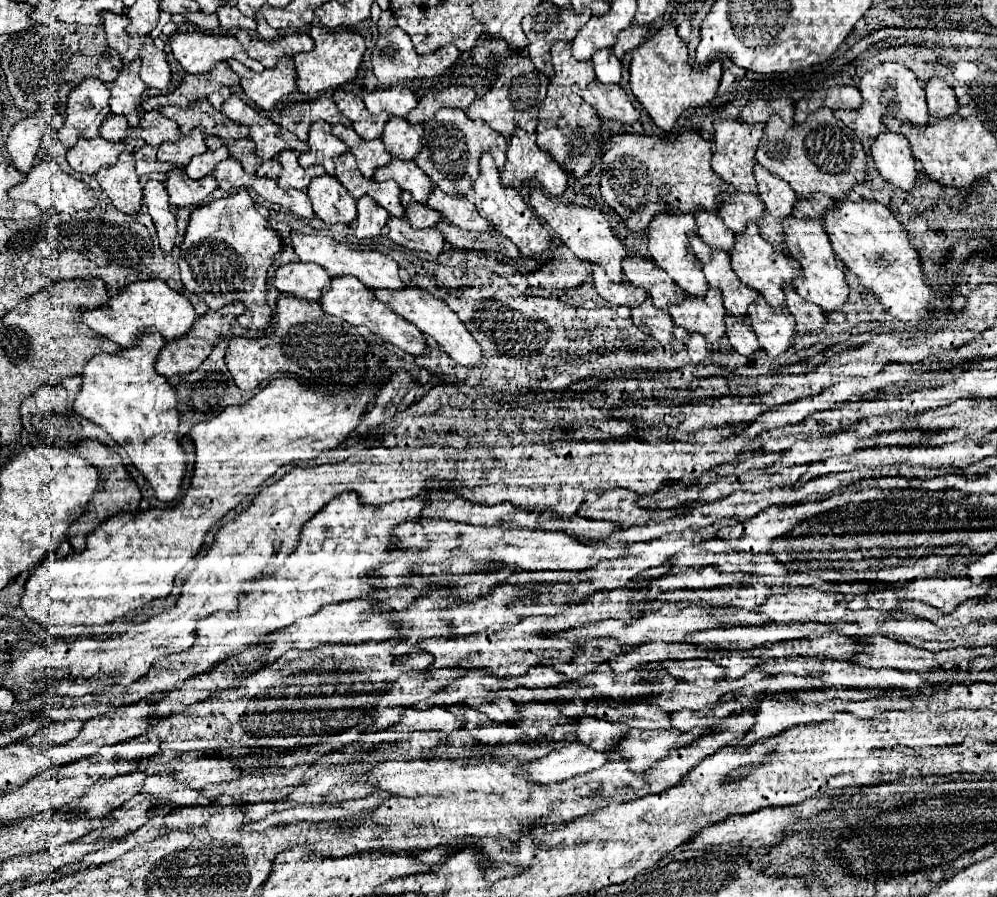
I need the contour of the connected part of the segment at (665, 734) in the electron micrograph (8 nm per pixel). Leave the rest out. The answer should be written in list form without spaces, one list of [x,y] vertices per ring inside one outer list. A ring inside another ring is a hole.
[[[630,729],[626,731],[626,739],[622,739],[622,743],[618,745],[618,751],[606,751],[606,757],[608,761],[626,759],[629,761],[631,771],[643,772],[656,761],[662,761],[672,749],[684,747],[694,739],[696,739],[694,733],[680,733],[674,729],[656,729],[656,731]]]

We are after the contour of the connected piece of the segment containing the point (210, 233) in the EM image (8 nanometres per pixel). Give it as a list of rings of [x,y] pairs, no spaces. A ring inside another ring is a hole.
[[[238,191],[192,211],[180,243],[178,267],[184,287],[200,295],[208,309],[218,311],[226,299],[238,299],[246,307],[238,323],[244,329],[266,329],[272,325],[272,311],[266,303],[266,277],[280,251],[282,245],[276,231],[256,211],[252,197],[246,191]]]

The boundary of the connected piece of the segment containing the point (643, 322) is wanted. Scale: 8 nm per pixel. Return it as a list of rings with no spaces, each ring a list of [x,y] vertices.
[[[646,297],[646,301],[632,311],[632,321],[638,329],[642,329],[644,333],[652,335],[654,339],[658,339],[662,345],[672,341],[672,329],[674,329],[674,321],[670,319],[668,311],[656,309],[650,303],[650,297]]]

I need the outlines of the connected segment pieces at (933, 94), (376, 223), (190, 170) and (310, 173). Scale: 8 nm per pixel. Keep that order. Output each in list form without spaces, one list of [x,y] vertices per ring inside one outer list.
[[[934,77],[926,83],[924,87],[926,91],[926,101],[928,101],[928,113],[936,119],[942,117],[950,117],[956,113],[958,103],[956,103],[956,95],[952,91],[952,87],[946,85],[944,79]]]
[[[364,195],[362,199],[358,199],[358,217],[356,217],[354,235],[358,239],[376,237],[376,235],[380,235],[380,231],[388,219],[390,219],[390,215],[384,211],[384,207],[380,207],[378,203],[374,203],[374,199]]]
[[[220,147],[220,149],[216,149],[216,151],[206,151],[206,153],[194,157],[194,159],[184,167],[184,171],[186,171],[186,175],[188,175],[190,179],[202,179],[202,177],[210,175],[210,173],[214,171],[214,167],[216,167],[220,161],[228,159],[228,157],[230,157],[230,153],[228,153],[226,147]]]
[[[284,149],[284,151],[280,151],[280,155],[278,155],[278,161],[280,161],[280,165],[282,165],[282,171],[280,171],[280,175],[278,175],[278,185],[282,187],[282,189],[308,189],[308,185],[310,185],[310,181],[314,179],[314,177],[320,177],[320,175],[324,175],[326,171],[324,171],[324,167],[318,167],[318,165],[312,165],[312,167],[300,167],[300,163],[298,163],[298,153],[296,151],[288,151],[288,149]]]

